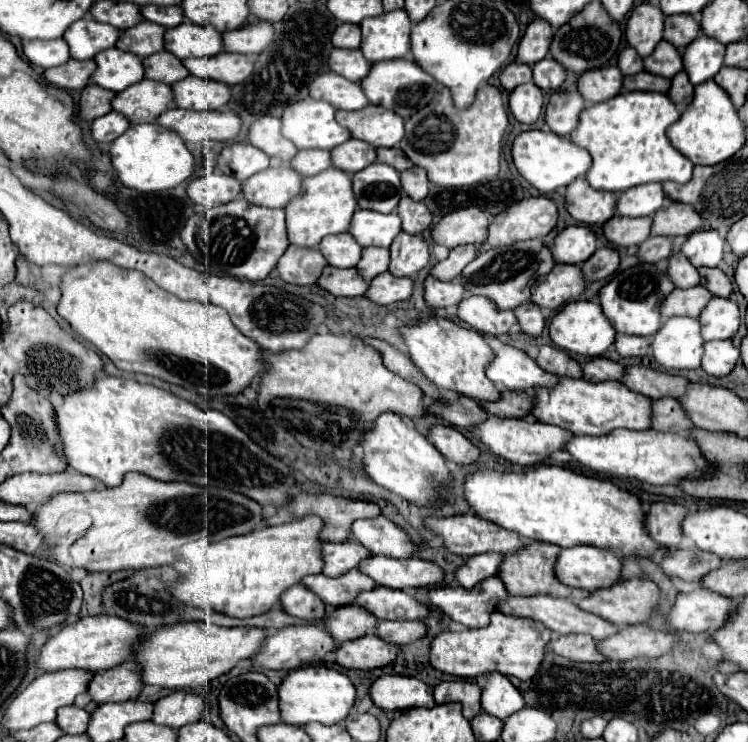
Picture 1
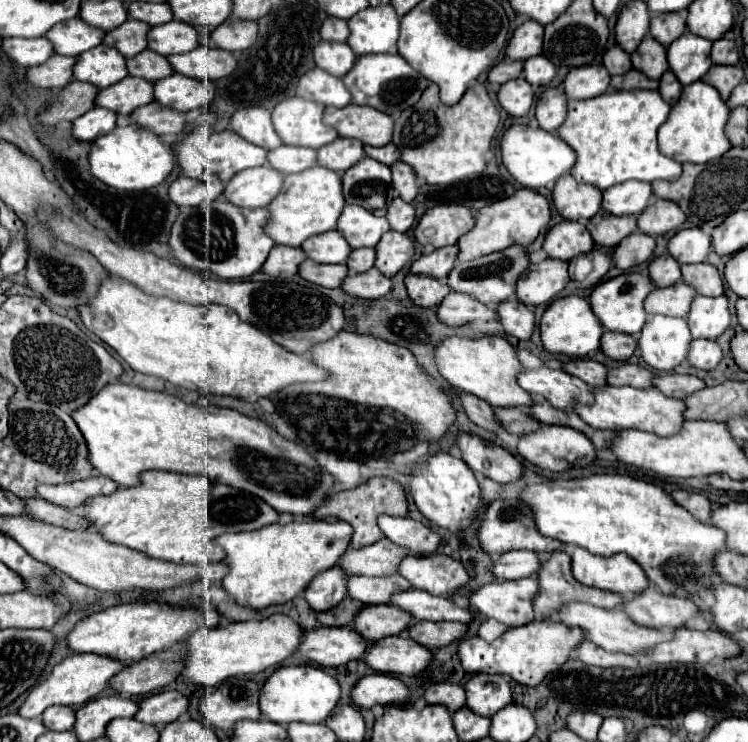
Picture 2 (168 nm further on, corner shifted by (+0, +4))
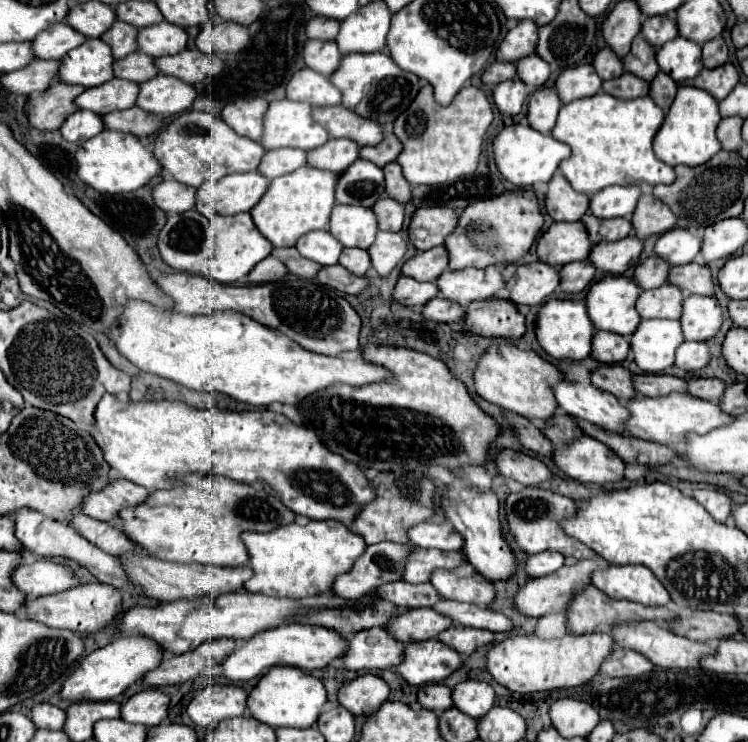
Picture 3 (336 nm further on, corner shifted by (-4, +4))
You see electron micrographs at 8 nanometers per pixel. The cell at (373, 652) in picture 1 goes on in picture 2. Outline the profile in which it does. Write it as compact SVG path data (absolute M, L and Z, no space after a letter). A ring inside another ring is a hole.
M386 637L370 643L364 661L380 673L418 677L432 661L432 651L408 637Z

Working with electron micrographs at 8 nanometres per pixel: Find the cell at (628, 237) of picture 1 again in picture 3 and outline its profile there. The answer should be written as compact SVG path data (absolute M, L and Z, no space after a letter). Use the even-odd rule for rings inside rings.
M586 213L582 217L582 223L588 229L592 245L596 245L600 241L618 241L618 239L624 239L632 231L632 223L628 219L598 219L596 215Z

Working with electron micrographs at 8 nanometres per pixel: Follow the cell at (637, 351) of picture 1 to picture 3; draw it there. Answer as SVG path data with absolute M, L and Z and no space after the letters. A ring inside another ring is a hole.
M598 331L592 341L592 355L600 363L620 363L628 357L630 343L624 335L610 333L610 331Z

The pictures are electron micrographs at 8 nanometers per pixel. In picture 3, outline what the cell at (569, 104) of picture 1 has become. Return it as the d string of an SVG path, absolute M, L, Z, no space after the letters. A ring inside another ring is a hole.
M538 89L528 103L528 123L540 133L550 133L556 125L562 101L554 89Z

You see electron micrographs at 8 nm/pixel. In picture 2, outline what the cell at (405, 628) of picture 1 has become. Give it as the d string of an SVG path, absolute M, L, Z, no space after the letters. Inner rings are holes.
M418 621L408 629L408 637L422 643L428 649L446 647L458 639L462 639L468 631L466 623L434 623L434 621Z

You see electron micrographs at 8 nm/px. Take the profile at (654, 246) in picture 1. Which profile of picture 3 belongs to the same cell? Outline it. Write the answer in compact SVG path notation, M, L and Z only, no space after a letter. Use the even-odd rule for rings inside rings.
M626 237L614 243L598 243L590 251L590 261L594 267L608 273L624 273L628 267L634 267L640 253L644 249L644 241L638 237Z

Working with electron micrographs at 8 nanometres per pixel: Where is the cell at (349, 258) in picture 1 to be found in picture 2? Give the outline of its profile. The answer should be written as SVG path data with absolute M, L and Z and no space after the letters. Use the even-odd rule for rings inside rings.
M326 231L322 235L314 235L306 239L300 247L306 253L306 257L316 263L346 263L352 251L346 239L338 235L338 231Z

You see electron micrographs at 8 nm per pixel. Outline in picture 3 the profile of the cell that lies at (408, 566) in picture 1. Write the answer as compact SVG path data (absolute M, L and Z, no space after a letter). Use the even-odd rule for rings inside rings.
M466 561L458 569L436 569L430 575L430 583L444 599L464 601L478 607L486 607L494 599L492 581L474 571Z

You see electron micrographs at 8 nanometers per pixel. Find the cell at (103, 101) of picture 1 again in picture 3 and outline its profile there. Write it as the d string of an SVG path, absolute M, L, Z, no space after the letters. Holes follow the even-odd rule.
M54 83L54 87L46 89L38 99L30 99L26 105L26 113L30 123L40 131L56 131L62 123L78 111L74 99L84 91L84 87L74 87L66 83Z

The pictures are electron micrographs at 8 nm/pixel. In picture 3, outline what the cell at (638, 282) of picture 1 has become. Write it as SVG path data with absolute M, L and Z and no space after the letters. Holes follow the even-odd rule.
M608 275L604 279L600 279L598 283L594 283L588 291L586 297L586 307L590 313L590 319L594 323L596 329L606 329L612 333L620 333L620 335L634 335L634 331L638 329L642 317L636 311L636 299L640 295L640 287L638 283L634 283L634 279L630 277L622 277L622 275Z

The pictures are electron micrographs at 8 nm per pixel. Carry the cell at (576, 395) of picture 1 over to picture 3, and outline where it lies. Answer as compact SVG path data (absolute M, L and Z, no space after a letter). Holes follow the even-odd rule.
M670 393L662 397L634 397L626 403L626 409L630 411L630 417L624 423L624 429L640 439L680 447L684 443L684 435L688 431L694 431L698 435L704 435L716 427L728 425L732 421L732 415L726 415L718 411L720 407L716 403L696 399L686 393Z

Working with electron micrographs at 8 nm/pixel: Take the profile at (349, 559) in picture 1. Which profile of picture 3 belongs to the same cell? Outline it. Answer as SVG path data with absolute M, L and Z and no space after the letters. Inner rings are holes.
M412 547L410 557L406 559L402 581L406 583L424 583L428 581L434 569L458 567L462 563L462 555L458 551L438 551L438 549L422 549Z

